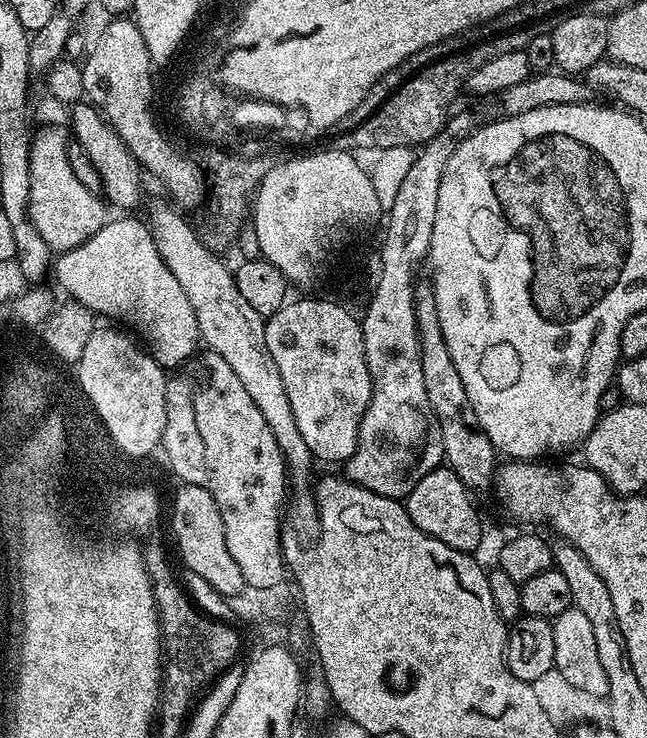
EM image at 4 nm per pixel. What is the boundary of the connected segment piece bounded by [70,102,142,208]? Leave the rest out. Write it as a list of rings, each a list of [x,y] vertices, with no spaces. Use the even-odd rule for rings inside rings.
[[[80,102],[71,110],[73,110],[71,135],[75,143],[80,144],[82,150],[86,150],[86,154],[90,154],[90,162],[94,162],[98,170],[100,186],[107,203],[121,204],[124,208],[134,207],[140,200],[140,176],[142,177],[142,169],[134,154],[128,149],[126,142],[122,142],[122,138],[111,124],[104,119],[99,108],[93,108],[88,102]]]

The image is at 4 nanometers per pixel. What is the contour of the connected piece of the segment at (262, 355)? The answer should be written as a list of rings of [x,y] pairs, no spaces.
[[[167,199],[164,200],[152,200],[148,204],[146,220],[151,227],[154,246],[190,298],[200,339],[207,351],[222,354],[225,362],[230,362],[230,370],[238,374],[242,390],[254,398],[254,406],[258,406],[262,418],[266,418],[266,426],[270,426],[274,442],[278,442],[291,479],[293,476],[297,486],[304,488],[308,484],[308,471],[314,465],[314,457],[310,446],[306,446],[306,441],[302,439],[298,422],[294,422],[294,410],[290,410],[290,398],[286,398],[286,386],[282,382],[282,374],[278,374],[278,365],[270,350],[266,350],[265,317],[260,316],[246,298],[242,298],[233,269],[227,268],[216,257],[219,255],[204,243],[197,229],[195,232],[179,216],[181,213]]]

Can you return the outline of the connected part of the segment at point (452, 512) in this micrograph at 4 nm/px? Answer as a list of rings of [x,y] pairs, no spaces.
[[[441,466],[430,470],[414,490],[406,497],[406,507],[410,514],[410,522],[422,530],[422,534],[430,534],[430,538],[438,538],[438,542],[446,542],[446,546],[454,546],[454,550],[472,554],[477,550],[480,539],[484,536],[484,528],[480,525],[480,512],[476,509],[473,493],[454,474],[454,470]]]

